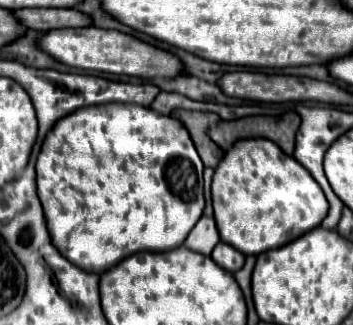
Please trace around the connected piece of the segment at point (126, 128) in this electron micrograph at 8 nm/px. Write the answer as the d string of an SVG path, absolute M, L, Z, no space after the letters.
M101 104L71 112L45 136L37 158L37 194L55 248L85 272L103 274L135 252L179 248L203 214L203 162L187 128L139 104Z

